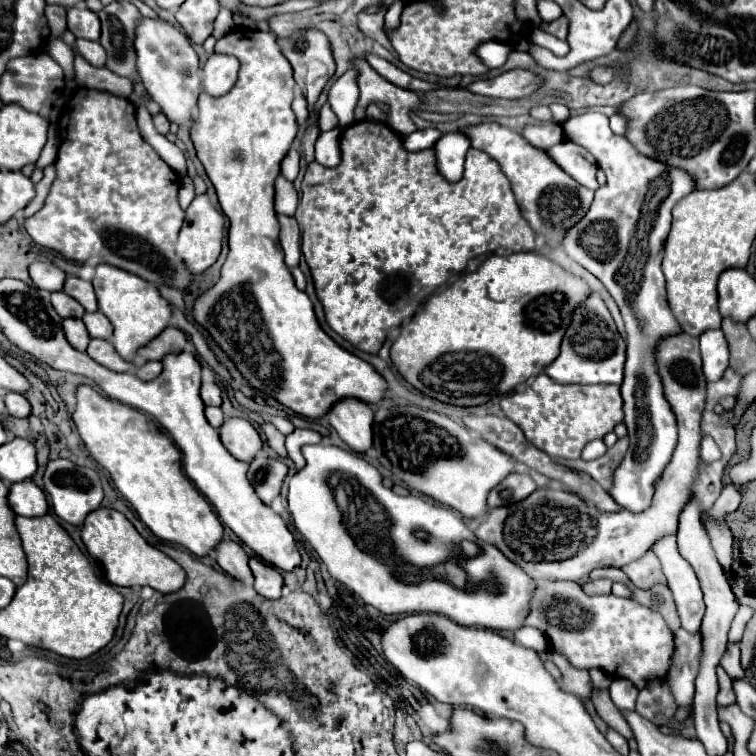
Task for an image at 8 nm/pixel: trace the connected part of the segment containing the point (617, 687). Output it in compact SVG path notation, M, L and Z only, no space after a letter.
M613 678L609 686L609 694L613 703L620 710L635 710L638 689L625 678Z

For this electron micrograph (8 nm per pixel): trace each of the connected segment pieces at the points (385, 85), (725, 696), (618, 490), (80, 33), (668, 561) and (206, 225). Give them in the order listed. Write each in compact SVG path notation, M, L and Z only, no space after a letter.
M355 60L355 70L359 70L361 90L361 98L355 108L355 120L365 120L365 110L369 104L385 104L387 124L401 136L411 134L415 130L415 124L411 122L409 112L419 108L421 94L387 82L367 64L367 60Z
M719 666L717 668L717 678L719 678L719 694L717 694L717 704L727 706L735 702L735 694L733 694L733 682L727 676L727 672Z
M587 112L575 116L563 124L563 132L567 140L587 148L607 176L605 186L595 190L589 212L567 232L563 248L571 260L603 282L625 320L627 362L621 396L625 412L623 422L631 446L621 466L615 470L611 498L629 512L643 512L651 506L653 482L669 464L677 444L677 424L661 390L653 346L663 336L681 332L667 304L661 258L671 228L671 210L693 190L693 180L683 170L669 168L639 154L625 136L611 132L609 118L603 114Z
M69 8L67 28L75 34L75 38L85 38L85 40L99 40L101 34L97 14L87 8Z
M665 536L653 546L653 552L661 560L663 574L673 592L677 612L681 616L681 626L687 632L697 632L701 626L701 618L705 612L703 592L699 588L699 580L691 568L691 564L679 554L675 536Z
M207 194L195 196L195 200L185 210L185 222L183 222L183 228L181 228L179 238L177 238L177 254L187 264L191 274L201 274L211 264L215 264L215 260L219 258L219 252L221 252L223 236L225 236L225 218L223 218L223 214L217 212L211 206Z

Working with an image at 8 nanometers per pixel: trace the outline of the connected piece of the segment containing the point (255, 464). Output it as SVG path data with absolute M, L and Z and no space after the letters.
M261 450L261 452L257 452L255 460L249 462L247 478L249 478L251 486L255 488L257 496L265 504L271 504L273 498L279 496L283 478L287 476L287 472L289 472L289 468L281 460L275 460Z

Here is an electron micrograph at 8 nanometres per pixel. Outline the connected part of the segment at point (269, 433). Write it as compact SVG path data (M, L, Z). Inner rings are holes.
M263 424L261 426L263 428L263 434L265 434L265 438L267 438L267 444L279 454L279 456L283 456L283 458L287 458L287 450L285 450L285 436L273 426L273 424Z

